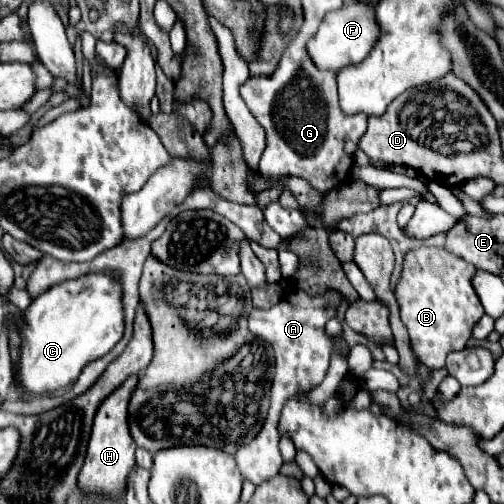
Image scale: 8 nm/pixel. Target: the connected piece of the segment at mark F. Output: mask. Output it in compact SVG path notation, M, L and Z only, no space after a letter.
M359 2L329 12L321 22L319 30L307 40L307 54L311 62L323 72L325 70L339 72L341 68L361 64L367 52L371 50L375 36L379 36L379 28L375 28L375 16L371 16L371 12L373 12L371 8L363 8L363 4Z

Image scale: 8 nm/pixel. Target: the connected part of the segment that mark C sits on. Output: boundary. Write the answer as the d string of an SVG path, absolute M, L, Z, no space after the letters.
M95 272L83 276L79 280L55 284L49 292L37 296L27 310L21 312L19 318L3 320L3 330L9 334L17 330L19 334L19 358L15 362L15 384L19 384L31 398L47 396L55 390L63 390L77 380L81 370L105 356L123 336L123 304L121 304L121 288L117 282L117 274L111 272Z

